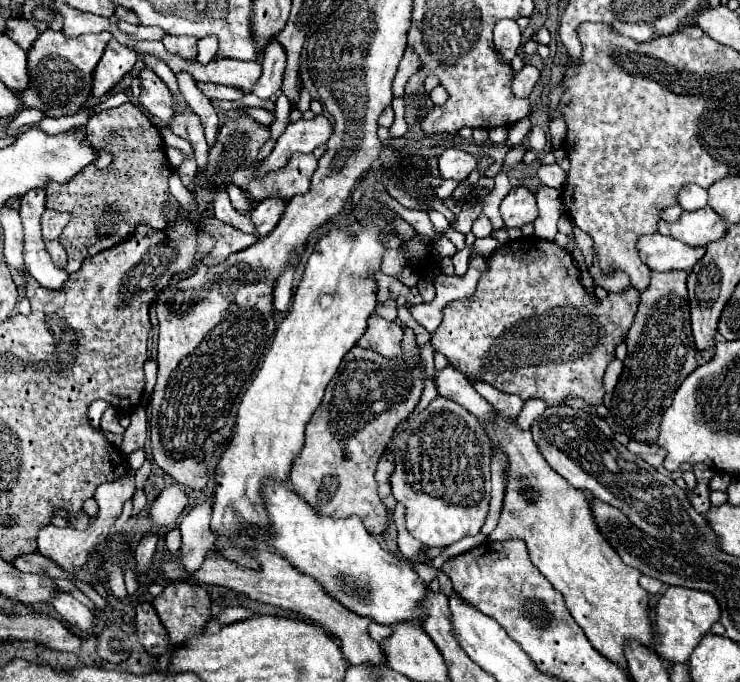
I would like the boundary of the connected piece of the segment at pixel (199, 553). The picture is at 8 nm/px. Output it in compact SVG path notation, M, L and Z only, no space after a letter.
M212 499L204 505L190 509L182 521L182 547L180 547L180 561L188 573L194 573L202 567L206 553L214 547L216 535L210 531L210 515L212 515Z

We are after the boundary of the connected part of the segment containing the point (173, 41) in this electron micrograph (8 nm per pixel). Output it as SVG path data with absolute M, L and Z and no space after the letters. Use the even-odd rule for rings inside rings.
M166 35L162 39L164 47L170 51L170 53L176 53L184 59L194 59L198 55L196 51L196 39L194 37L174 37L174 35Z

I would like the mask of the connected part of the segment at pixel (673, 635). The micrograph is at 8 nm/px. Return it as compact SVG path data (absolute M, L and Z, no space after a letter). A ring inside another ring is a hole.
M668 587L666 593L656 603L654 619L654 651L660 659L670 663L688 663L692 649L710 631L712 623L720 619L720 607L712 595L704 591L692 591L686 587Z

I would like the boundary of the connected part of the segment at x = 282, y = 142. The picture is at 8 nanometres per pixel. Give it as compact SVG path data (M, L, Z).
M318 115L310 121L300 119L296 123L290 123L284 135L278 139L270 157L260 163L260 175L264 175L264 171L282 169L292 153L312 153L318 145L326 143L330 135L332 125L324 115Z

